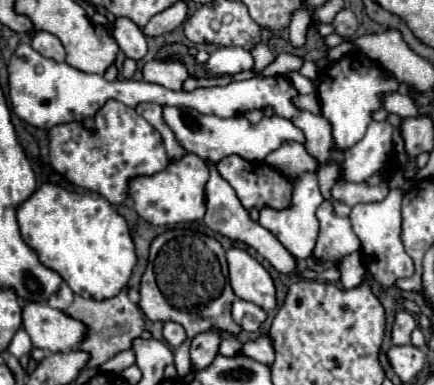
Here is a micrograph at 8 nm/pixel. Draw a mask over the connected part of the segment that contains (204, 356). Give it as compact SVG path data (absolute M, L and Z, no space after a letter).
M204 331L198 333L192 343L190 343L190 355L192 355L192 365L196 369L208 367L220 347L220 331Z

